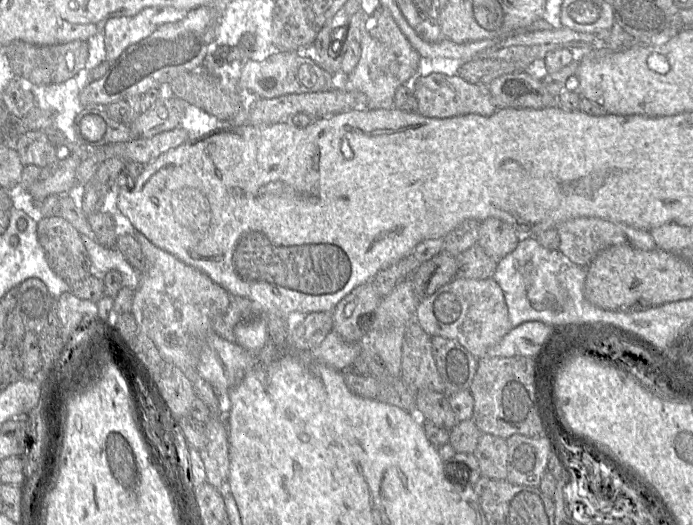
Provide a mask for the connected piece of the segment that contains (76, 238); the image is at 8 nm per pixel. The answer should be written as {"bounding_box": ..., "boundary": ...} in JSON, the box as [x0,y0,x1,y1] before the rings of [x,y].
{"bounding_box":[37,215,95,286],"boundary":[[[61,215],[39,216],[37,235],[50,268],[70,286],[95,273],[81,234]]]}

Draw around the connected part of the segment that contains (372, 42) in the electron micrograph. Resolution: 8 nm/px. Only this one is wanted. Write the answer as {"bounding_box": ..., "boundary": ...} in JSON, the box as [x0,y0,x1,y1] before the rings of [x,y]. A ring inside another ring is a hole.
{"bounding_box":[336,6,420,109],"boundary":[[[380,6],[371,14],[362,14],[361,31],[355,38],[361,47],[357,66],[348,75],[337,76],[336,87],[363,92],[368,99],[369,109],[388,109],[393,107],[395,91],[416,72],[420,55],[399,28],[391,13]]]}

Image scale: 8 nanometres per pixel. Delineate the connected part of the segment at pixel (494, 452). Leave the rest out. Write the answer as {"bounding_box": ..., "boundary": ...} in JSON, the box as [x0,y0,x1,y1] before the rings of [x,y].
{"bounding_box":[473,433,508,479],"boundary":[[[482,433],[473,454],[479,462],[482,476],[506,479],[508,460],[506,439]]]}

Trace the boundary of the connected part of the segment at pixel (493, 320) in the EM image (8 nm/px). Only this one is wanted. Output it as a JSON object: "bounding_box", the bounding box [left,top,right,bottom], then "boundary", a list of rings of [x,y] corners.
{"bounding_box":[415,277,513,359],"boundary":[[[456,277],[432,295],[420,300],[415,320],[431,337],[442,336],[455,340],[477,359],[486,356],[487,349],[498,343],[513,328],[503,291],[493,277]]]}

